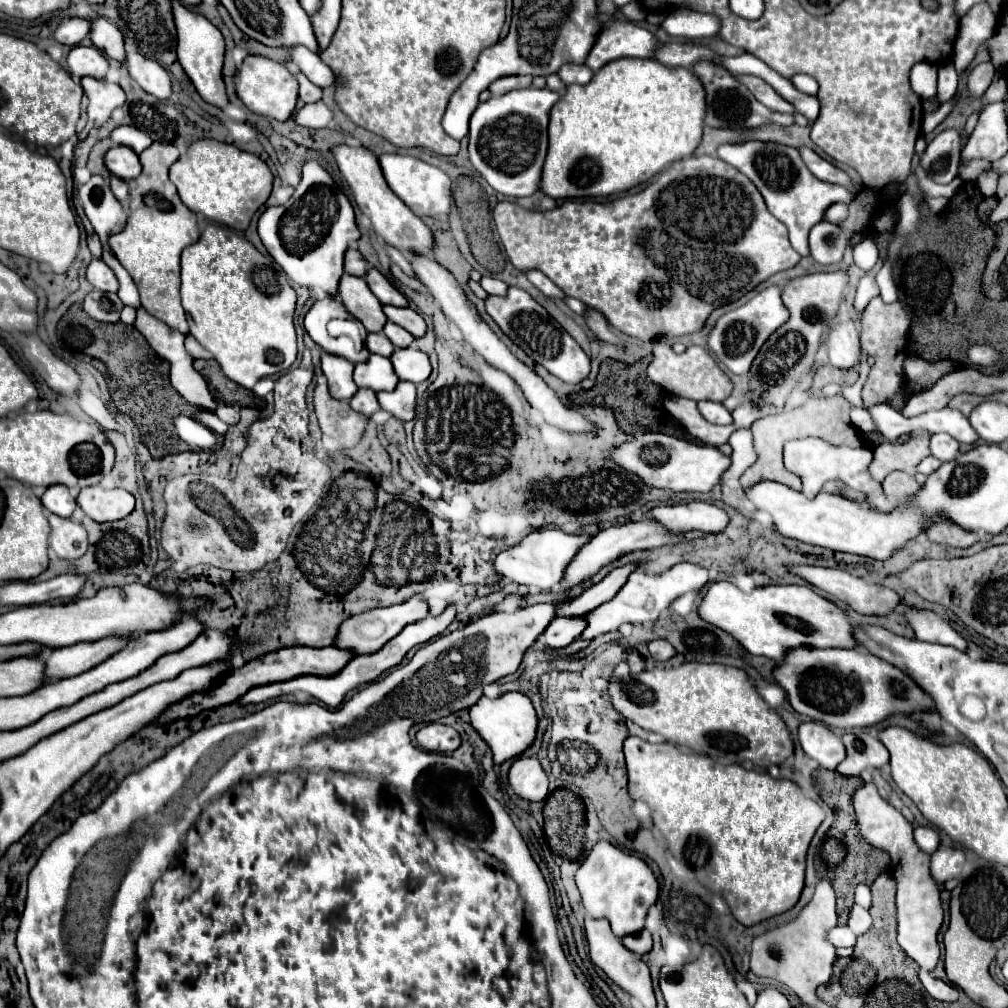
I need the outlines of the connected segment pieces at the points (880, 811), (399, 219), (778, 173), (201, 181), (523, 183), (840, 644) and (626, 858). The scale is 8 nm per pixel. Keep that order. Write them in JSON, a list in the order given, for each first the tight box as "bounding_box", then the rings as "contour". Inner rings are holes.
[{"bounding_box":[853,784,943,970],"contour":[[[865,784],[855,792],[853,810],[865,842],[879,850],[889,852],[891,856],[889,872],[897,880],[897,920],[899,920],[897,942],[903,948],[903,952],[909,958],[913,958],[923,970],[933,970],[939,962],[937,932],[943,924],[943,908],[939,900],[939,888],[929,874],[931,858],[923,854],[917,842],[913,840],[913,826],[893,806],[883,802],[873,784]]]},{"bounding_box":[333,146,435,260],"contour":[[[337,146],[337,148],[333,148],[333,154],[335,154],[337,166],[339,166],[343,178],[347,180],[347,184],[355,196],[357,206],[371,220],[371,226],[373,226],[373,232],[377,234],[377,238],[381,242],[397,248],[403,254],[419,254],[419,256],[429,256],[431,260],[435,260],[432,253],[434,241],[431,241],[431,230],[387,186],[381,166],[377,162],[377,156],[365,148],[353,148],[353,146]]]},{"bounding_box":[717,140,853,256],"contour":[[[749,140],[749,142],[739,142],[739,144],[721,144],[717,154],[721,160],[725,160],[727,164],[741,170],[757,186],[757,190],[763,194],[763,198],[767,202],[767,208],[781,222],[787,224],[789,240],[801,256],[809,256],[809,244],[807,244],[809,230],[817,222],[823,220],[825,210],[835,202],[849,204],[853,200],[853,194],[845,186],[829,184],[829,182],[815,178],[809,172],[809,168],[805,166],[797,148],[783,146],[777,142]],[[789,176],[791,176],[791,184],[789,184]]]},{"bounding_box":[169,140,273,232],"contour":[[[217,140],[193,142],[169,168],[169,176],[189,210],[241,232],[247,230],[253,214],[267,202],[273,187],[273,174],[259,156]]]},{"bounding_box":[469,88,561,198],"contour":[[[549,88],[511,90],[479,104],[471,116],[469,160],[497,192],[513,198],[531,196],[541,184],[547,156],[547,124],[553,104],[561,98]]]},{"bounding_box":[699,582,855,660],"contour":[[[715,582],[703,596],[699,604],[699,616],[731,634],[749,654],[767,656],[771,660],[783,660],[785,652],[799,646],[811,648],[855,648],[853,640],[853,626],[847,620],[847,614],[833,602],[815,594],[809,586],[757,586],[751,592],[741,592],[731,582]]]},{"bounding_box":[575,840,659,938],"contour":[[[599,840],[591,848],[591,852],[577,870],[575,880],[587,914],[593,918],[609,920],[613,934],[619,938],[643,930],[647,910],[651,904],[657,902],[659,894],[659,884],[651,868],[641,858],[625,854],[623,850],[605,840]]]}]

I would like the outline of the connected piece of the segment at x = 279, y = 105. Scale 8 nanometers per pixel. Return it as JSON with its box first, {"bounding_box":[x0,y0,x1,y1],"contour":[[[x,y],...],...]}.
{"bounding_box":[233,56,297,120],"contour":[[[245,56],[233,80],[235,80],[237,96],[251,112],[275,120],[287,120],[293,114],[297,104],[297,80],[283,64],[265,56]]]}

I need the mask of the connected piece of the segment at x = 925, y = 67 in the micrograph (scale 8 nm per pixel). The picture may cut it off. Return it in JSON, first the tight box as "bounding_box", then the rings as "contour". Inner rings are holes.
{"bounding_box":[911,64,937,100],"contour":[[[915,64],[911,70],[911,88],[923,100],[933,98],[937,94],[937,66],[935,64]]]}

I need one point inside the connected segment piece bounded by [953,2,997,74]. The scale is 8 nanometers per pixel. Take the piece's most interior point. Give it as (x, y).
(979, 23)

